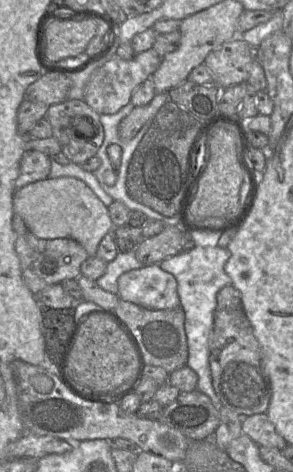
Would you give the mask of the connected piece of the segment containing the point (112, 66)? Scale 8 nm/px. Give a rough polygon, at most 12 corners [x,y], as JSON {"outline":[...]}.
{"outline":[[151,48],[111,56],[91,75],[83,100],[115,114],[162,58]]}

